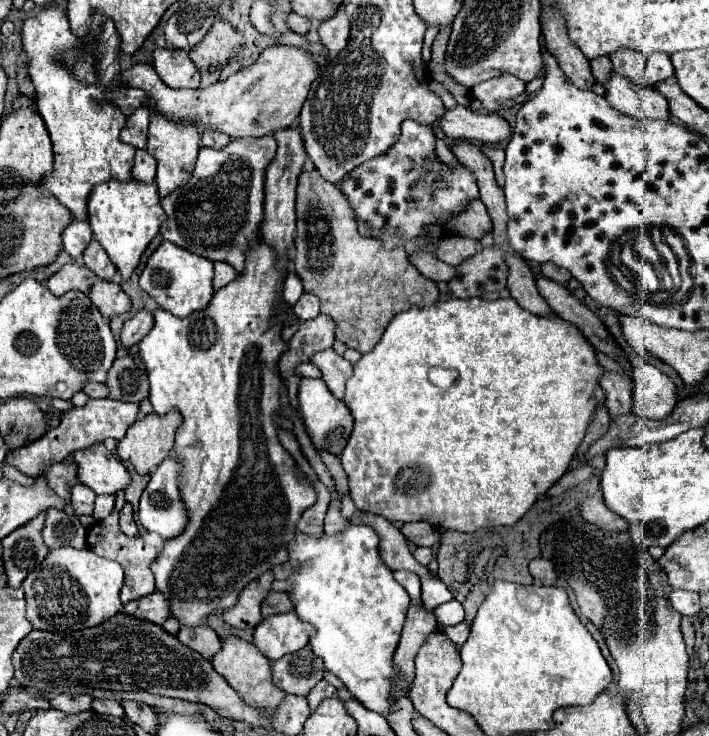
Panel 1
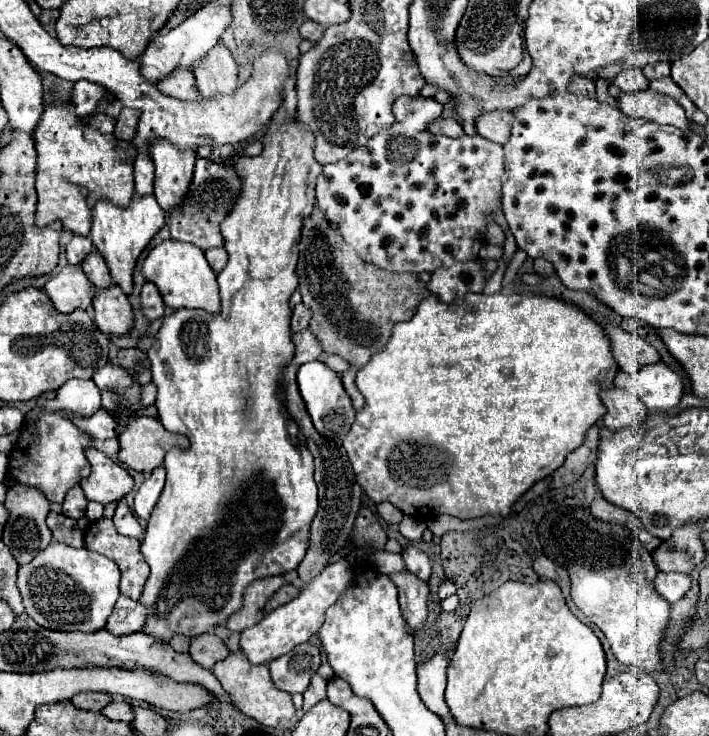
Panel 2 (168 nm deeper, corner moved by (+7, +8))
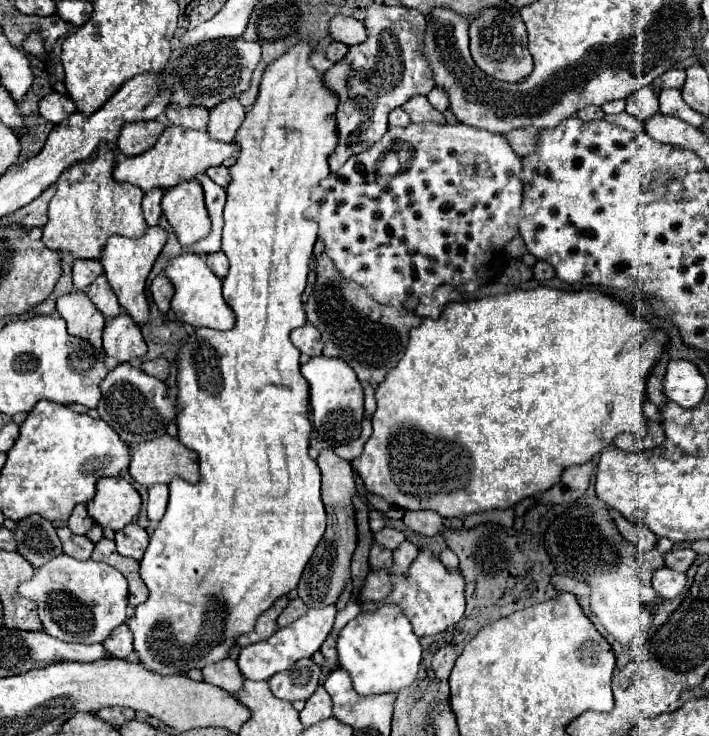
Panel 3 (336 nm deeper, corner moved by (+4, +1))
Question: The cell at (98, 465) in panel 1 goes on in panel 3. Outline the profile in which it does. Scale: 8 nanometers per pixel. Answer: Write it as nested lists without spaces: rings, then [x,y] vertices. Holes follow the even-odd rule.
[[[100,477],[96,483],[96,495],[86,503],[90,517],[114,531],[132,523],[140,511],[142,499],[138,491],[122,477]]]

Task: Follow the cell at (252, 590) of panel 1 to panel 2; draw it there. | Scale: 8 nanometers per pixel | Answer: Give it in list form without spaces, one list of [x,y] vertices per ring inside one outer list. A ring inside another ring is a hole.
[[[271,576],[265,580],[257,580],[253,584],[249,584],[249,588],[245,590],[245,600],[243,600],[243,608],[239,612],[235,612],[229,622],[227,628],[229,630],[237,630],[243,632],[245,628],[251,628],[253,624],[259,624],[263,620],[263,608],[267,604],[267,600],[285,584],[283,576]]]

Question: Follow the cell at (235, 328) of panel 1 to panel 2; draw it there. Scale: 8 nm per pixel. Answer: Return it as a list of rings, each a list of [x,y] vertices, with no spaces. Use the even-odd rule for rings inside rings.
[[[281,106],[273,114],[273,118],[261,138],[261,144],[263,144],[263,152],[259,156],[241,156],[235,162],[235,172],[241,178],[241,190],[239,190],[235,206],[219,224],[223,240],[225,240],[225,250],[229,254],[227,266],[217,276],[219,292],[221,292],[221,314],[209,314],[205,310],[181,308],[175,314],[165,316],[163,326],[157,332],[153,346],[149,350],[149,360],[151,360],[151,368],[153,368],[153,382],[157,384],[155,406],[159,410],[159,420],[169,432],[183,434],[191,442],[189,450],[173,448],[165,456],[167,482],[165,482],[165,488],[151,512],[151,518],[149,518],[147,530],[145,530],[145,538],[141,542],[141,554],[151,568],[151,574],[145,582],[143,594],[139,598],[139,602],[147,608],[143,632],[153,636],[155,640],[165,642],[165,644],[175,634],[185,634],[187,638],[193,638],[193,636],[201,636],[205,632],[211,632],[213,626],[225,624],[231,614],[241,610],[243,592],[251,582],[255,582],[259,578],[267,578],[267,576],[283,576],[285,572],[295,570],[305,556],[307,542],[309,542],[309,526],[317,514],[317,484],[313,480],[313,456],[311,456],[309,448],[297,440],[299,426],[287,414],[285,398],[283,398],[285,396],[283,368],[293,360],[293,354],[295,354],[295,346],[291,342],[291,328],[289,328],[289,320],[291,320],[289,298],[297,288],[297,258],[299,258],[297,244],[301,240],[303,218],[307,218],[315,208],[315,178],[321,174],[323,166],[313,156],[313,148],[315,148],[313,132],[305,124],[297,122],[297,116],[287,116],[285,106]]]

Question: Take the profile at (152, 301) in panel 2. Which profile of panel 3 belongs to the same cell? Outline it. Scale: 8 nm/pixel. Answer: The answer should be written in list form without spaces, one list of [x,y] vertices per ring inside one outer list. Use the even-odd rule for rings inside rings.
[[[160,273],[158,277],[154,277],[154,281],[150,285],[150,293],[152,293],[152,299],[154,299],[156,307],[160,309],[160,313],[168,313],[174,289],[172,289],[170,281],[164,277],[164,273]]]

